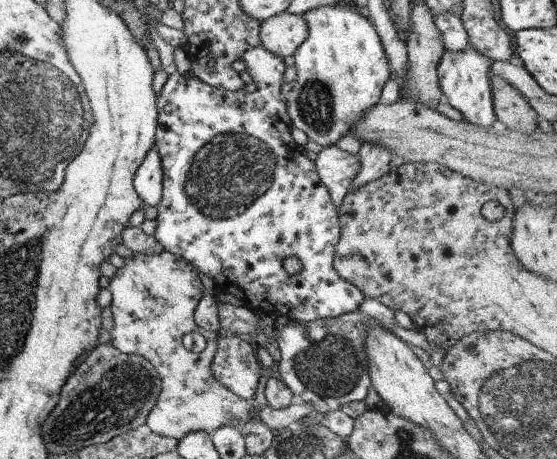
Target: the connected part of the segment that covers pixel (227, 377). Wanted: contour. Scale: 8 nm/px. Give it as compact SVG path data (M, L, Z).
M238 335L234 336L219 336L217 340L218 350L214 355L212 361L212 376L226 386L228 390L246 400L253 400L255 398L256 390L258 390L258 382L260 376L265 369L258 360L257 354L254 354L254 348L250 346L246 340L242 340Z

